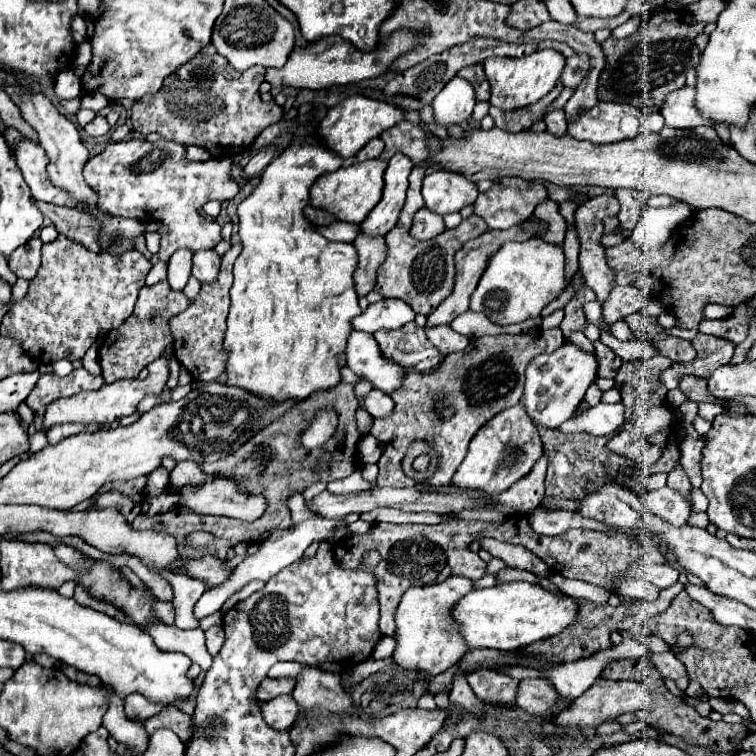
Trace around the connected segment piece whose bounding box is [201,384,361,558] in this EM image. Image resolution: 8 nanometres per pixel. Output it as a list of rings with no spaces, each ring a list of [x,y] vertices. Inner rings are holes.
[[[339,384],[335,390],[331,390],[329,394],[319,394],[309,398],[309,402],[317,400],[317,408],[311,410],[313,418],[319,410],[335,410],[335,414],[339,416],[339,426],[333,434],[333,438],[329,442],[325,442],[321,446],[321,450],[303,450],[303,446],[299,446],[299,434],[303,432],[303,422],[301,416],[297,412],[297,406],[293,408],[293,412],[283,414],[279,420],[271,422],[269,426],[265,426],[263,430],[259,430],[245,446],[241,446],[235,454],[225,456],[213,464],[203,464],[201,468],[205,472],[219,472],[229,480],[235,480],[239,486],[243,486],[247,492],[259,492],[267,498],[267,512],[257,520],[257,522],[243,522],[243,520],[233,520],[233,518],[225,518],[219,516],[211,522],[207,522],[205,526],[201,526],[205,532],[211,532],[215,536],[211,548],[207,548],[209,552],[215,552],[219,558],[227,556],[227,550],[233,548],[239,542],[245,544],[253,544],[253,542],[263,542],[271,532],[275,530],[285,530],[289,528],[291,522],[291,512],[287,508],[287,498],[293,492],[303,492],[307,486],[311,486],[317,480],[323,482],[331,482],[337,478],[345,478],[351,472],[355,472],[355,452],[357,452],[357,440],[361,438],[359,430],[357,430],[357,422],[355,422],[355,410],[357,410],[357,398],[353,392],[351,384]],[[319,464],[327,464],[327,472],[317,472],[315,468]]]

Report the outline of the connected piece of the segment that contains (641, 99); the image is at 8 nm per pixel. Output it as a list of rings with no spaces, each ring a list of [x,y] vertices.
[[[659,10],[635,34],[617,40],[607,38],[601,48],[605,52],[605,68],[599,76],[599,102],[619,102],[639,108],[643,114],[659,110],[663,98],[685,86],[685,70],[695,68],[701,50],[695,46],[695,36],[703,32],[703,24],[695,22],[687,10]]]

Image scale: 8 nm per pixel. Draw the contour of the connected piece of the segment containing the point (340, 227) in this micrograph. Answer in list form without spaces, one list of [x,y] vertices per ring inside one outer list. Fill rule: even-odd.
[[[331,222],[327,226],[319,226],[319,232],[327,240],[337,240],[337,242],[353,242],[357,236],[357,226],[349,222]]]

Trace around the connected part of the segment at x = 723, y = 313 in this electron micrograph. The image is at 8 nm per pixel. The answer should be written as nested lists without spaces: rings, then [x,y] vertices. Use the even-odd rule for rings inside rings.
[[[709,304],[705,308],[705,318],[709,318],[709,320],[723,320],[723,318],[729,318],[731,314],[733,314],[733,308],[719,306],[719,304]]]

